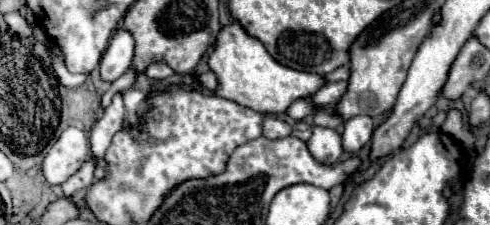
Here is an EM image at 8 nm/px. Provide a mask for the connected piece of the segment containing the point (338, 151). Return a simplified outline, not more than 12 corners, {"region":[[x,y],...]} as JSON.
{"region":[[313,128],[307,148],[317,162],[335,164],[343,154],[335,130]]}

